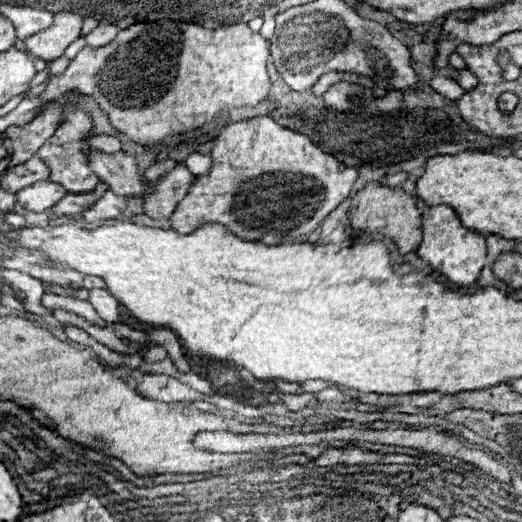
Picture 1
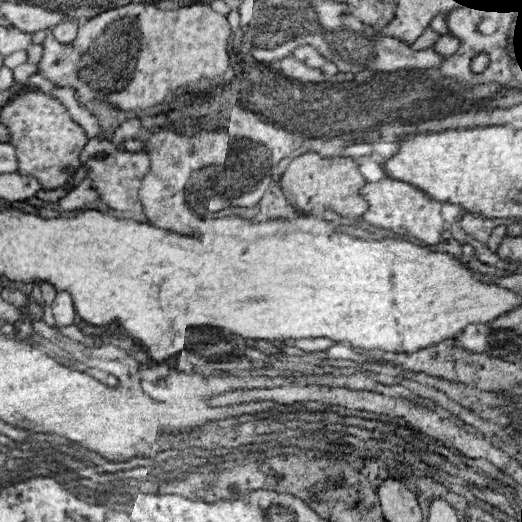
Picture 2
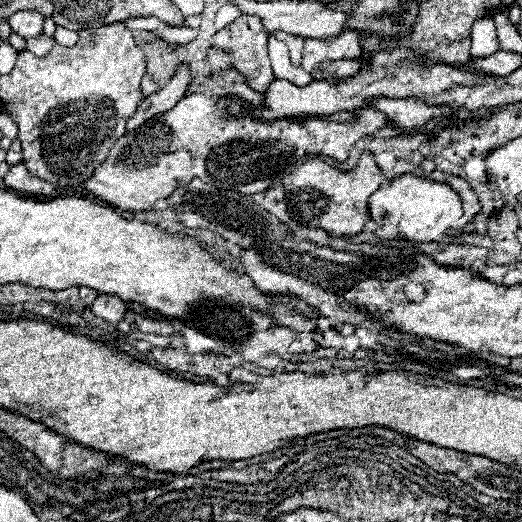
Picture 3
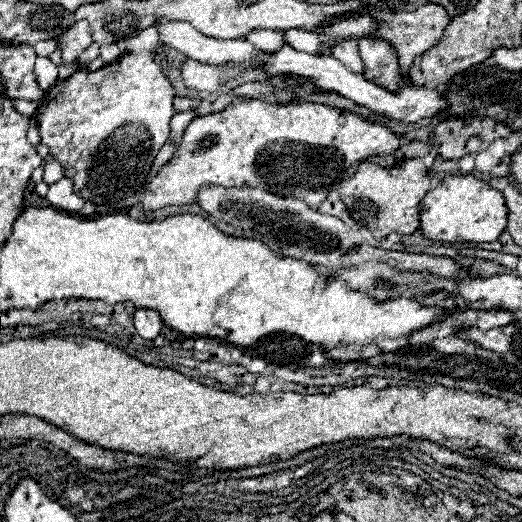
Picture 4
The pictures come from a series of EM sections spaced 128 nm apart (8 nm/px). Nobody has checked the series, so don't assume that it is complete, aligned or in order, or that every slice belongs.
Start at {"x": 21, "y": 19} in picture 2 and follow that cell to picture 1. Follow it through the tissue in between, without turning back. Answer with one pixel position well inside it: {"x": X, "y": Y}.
{"x": 28, "y": 22}

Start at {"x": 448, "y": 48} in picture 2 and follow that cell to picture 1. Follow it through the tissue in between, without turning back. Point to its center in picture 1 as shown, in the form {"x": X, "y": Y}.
{"x": 468, "y": 81}

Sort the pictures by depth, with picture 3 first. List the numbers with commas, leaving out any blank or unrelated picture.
3, 4, 2, 1

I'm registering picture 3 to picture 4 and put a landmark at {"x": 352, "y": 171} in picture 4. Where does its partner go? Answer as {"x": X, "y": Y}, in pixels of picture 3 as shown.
{"x": 300, "y": 164}

